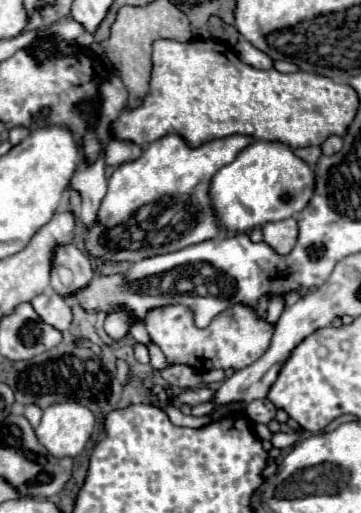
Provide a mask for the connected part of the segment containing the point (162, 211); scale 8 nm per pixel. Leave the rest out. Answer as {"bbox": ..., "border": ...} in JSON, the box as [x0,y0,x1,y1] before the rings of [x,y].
{"bbox":[85,134,249,262],"border":[[[169,134],[147,144],[139,160],[121,164],[109,178],[95,226],[89,226],[85,232],[87,256],[95,262],[137,262],[217,236],[221,228],[211,206],[209,182],[249,142],[249,136],[235,134],[189,148],[181,136]]]}

